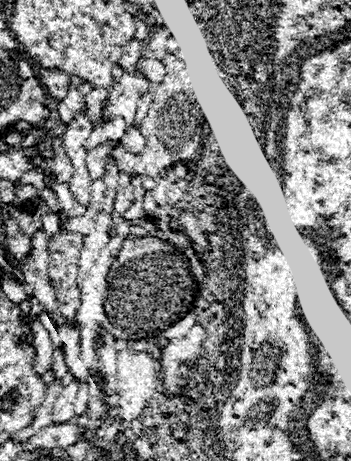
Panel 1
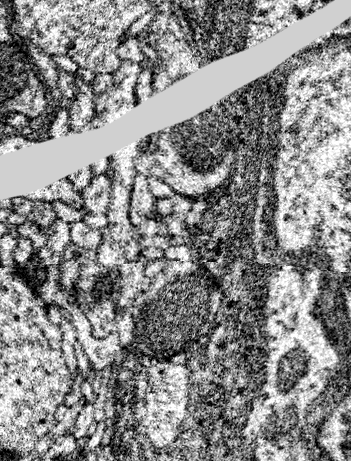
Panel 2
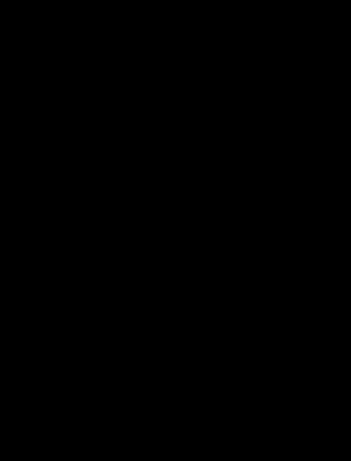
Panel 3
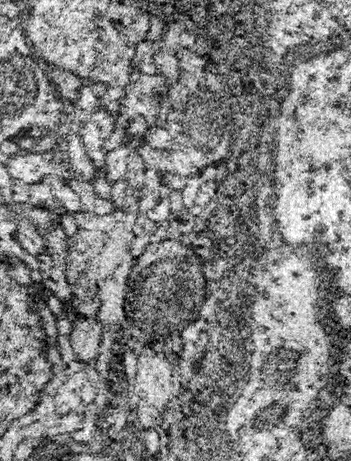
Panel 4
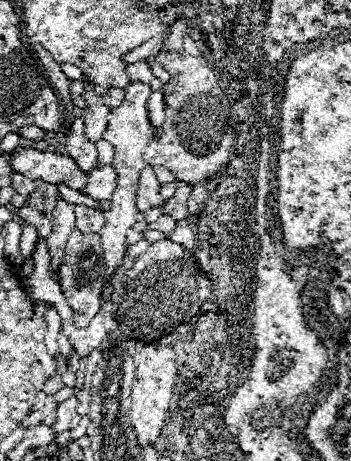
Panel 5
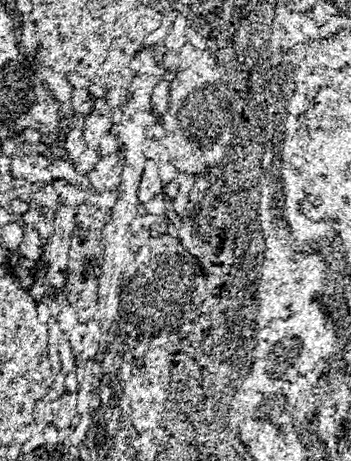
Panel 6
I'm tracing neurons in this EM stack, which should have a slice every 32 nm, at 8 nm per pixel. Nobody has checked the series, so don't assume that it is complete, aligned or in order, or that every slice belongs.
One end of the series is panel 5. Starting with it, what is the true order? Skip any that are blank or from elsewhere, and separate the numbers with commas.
5, 2, 6, 4, 1

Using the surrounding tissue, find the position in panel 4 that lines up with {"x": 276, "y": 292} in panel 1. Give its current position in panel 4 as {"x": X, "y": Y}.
{"x": 295, "y": 299}

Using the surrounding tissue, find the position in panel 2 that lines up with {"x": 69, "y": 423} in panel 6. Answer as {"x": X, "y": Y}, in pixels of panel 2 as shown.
{"x": 87, "y": 430}

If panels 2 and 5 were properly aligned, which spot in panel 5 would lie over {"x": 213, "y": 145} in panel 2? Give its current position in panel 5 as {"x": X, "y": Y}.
{"x": 212, "y": 126}

